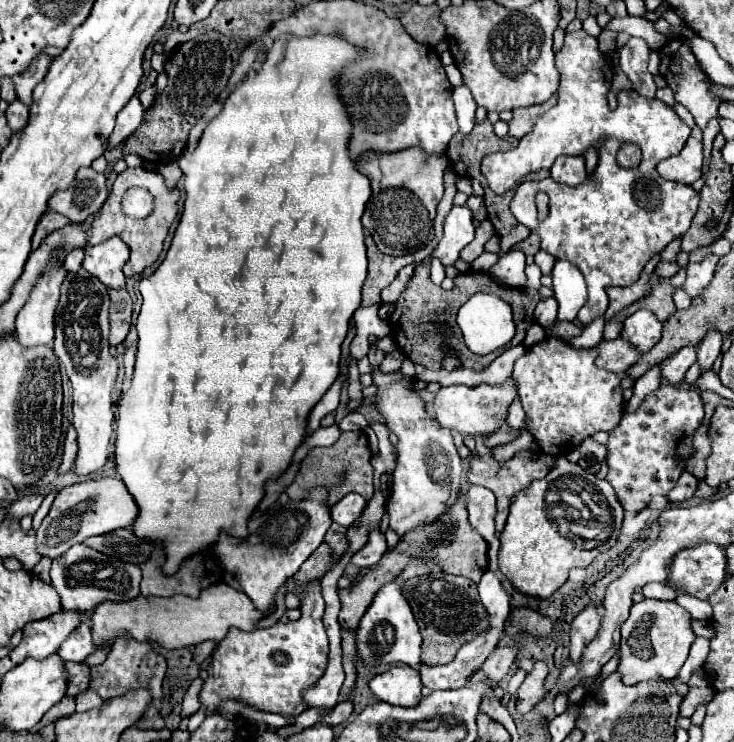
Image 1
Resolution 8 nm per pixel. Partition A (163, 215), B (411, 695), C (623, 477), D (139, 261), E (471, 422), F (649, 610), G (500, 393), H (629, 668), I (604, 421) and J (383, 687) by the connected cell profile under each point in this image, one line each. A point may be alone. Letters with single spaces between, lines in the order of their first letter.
A D
B J
C
E G
F H
I

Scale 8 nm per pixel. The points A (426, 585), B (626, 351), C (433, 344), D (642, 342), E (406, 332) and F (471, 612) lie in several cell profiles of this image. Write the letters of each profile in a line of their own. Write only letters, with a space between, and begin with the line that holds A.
A F
B
C E
D

